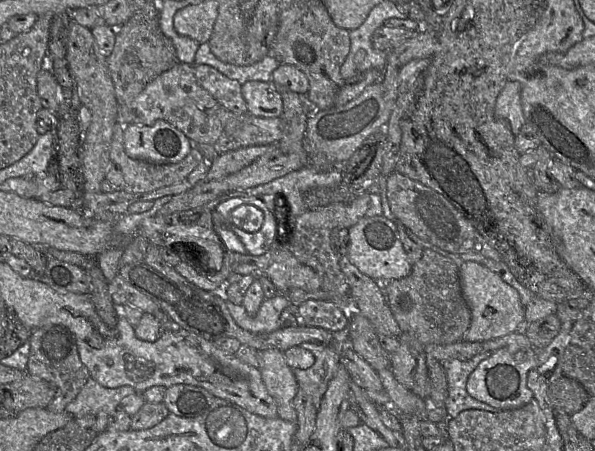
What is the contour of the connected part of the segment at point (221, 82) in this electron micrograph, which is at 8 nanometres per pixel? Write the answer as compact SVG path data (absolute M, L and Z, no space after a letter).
M193 65L198 84L207 90L225 109L235 114L247 113L242 85L209 65Z

